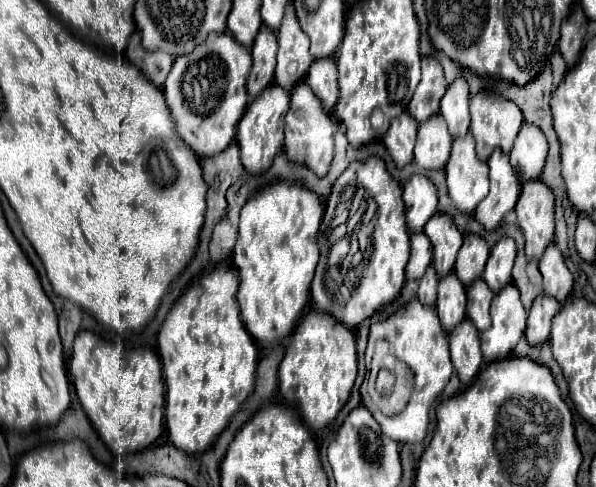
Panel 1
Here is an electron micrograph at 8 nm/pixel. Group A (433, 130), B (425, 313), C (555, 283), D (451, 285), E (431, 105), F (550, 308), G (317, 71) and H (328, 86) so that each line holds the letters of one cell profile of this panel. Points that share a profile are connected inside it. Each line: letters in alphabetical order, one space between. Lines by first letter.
A
B
C
D
E
F
G H

